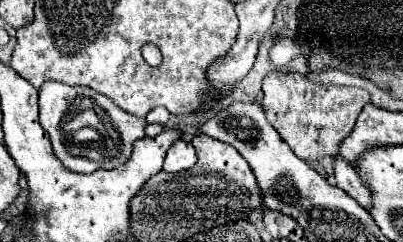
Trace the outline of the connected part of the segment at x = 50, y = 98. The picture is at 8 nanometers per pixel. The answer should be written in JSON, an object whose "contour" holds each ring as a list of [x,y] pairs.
{"contour":[[[47,81],[39,89],[39,121],[41,127],[51,137],[55,157],[63,163],[65,169],[73,173],[93,173],[97,169],[115,169],[123,165],[131,157],[131,145],[145,135],[145,125],[147,125],[145,119],[129,115],[127,111],[117,107],[113,101],[97,93],[95,89],[83,85],[65,85],[59,81]]]}

